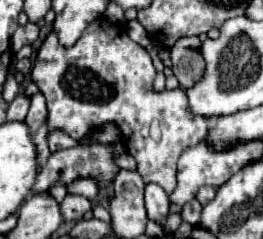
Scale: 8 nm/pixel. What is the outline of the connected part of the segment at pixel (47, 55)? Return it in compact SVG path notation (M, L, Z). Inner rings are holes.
M106 18L88 24L80 40L70 48L62 46L58 36L50 32L32 66L32 80L48 100L50 130L60 128L80 140L100 124L118 124L124 148L136 158L142 180L160 184L170 195L177 183L178 156L208 136L208 120L188 108L188 96L182 88L156 92L152 88L154 76L156 68L148 52L130 40L122 26Z

